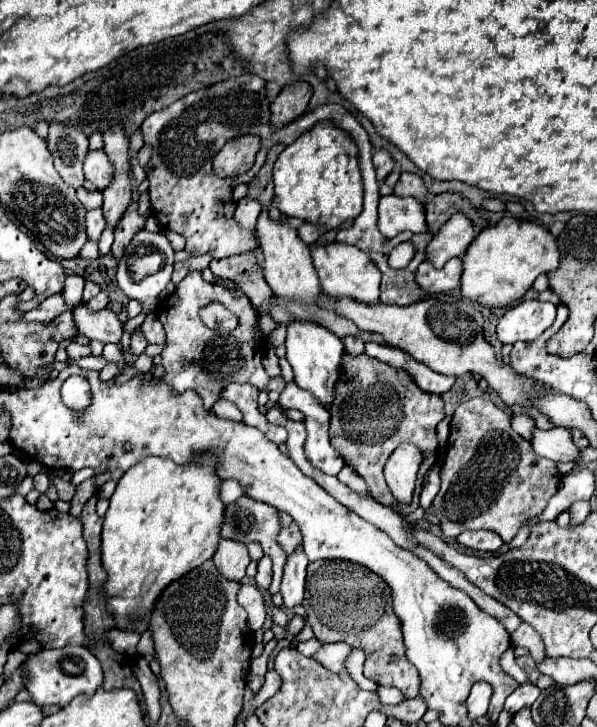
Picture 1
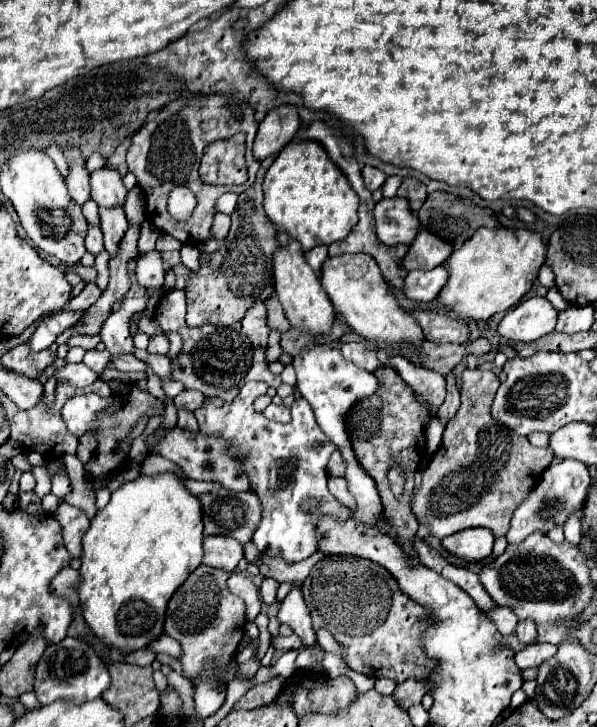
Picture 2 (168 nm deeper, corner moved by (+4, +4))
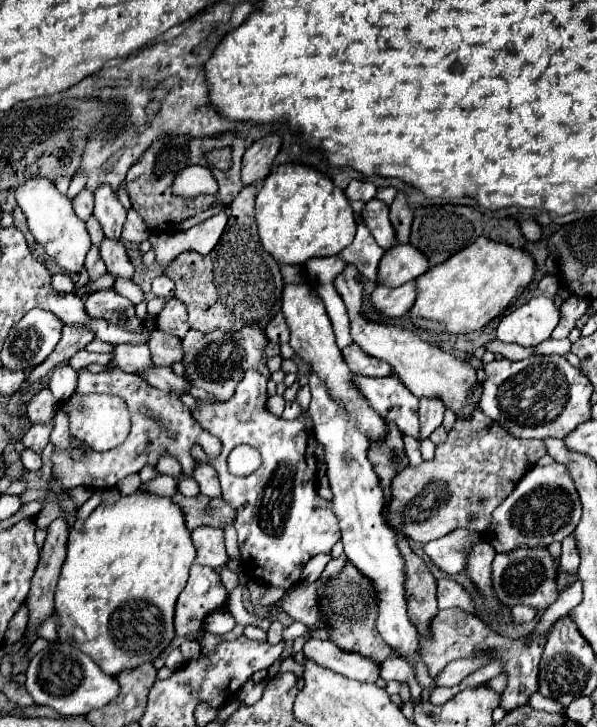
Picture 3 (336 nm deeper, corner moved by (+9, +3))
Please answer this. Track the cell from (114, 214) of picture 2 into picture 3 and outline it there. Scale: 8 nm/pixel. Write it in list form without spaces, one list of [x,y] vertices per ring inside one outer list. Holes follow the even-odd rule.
[[[104,239],[102,247],[100,247],[100,255],[102,255],[102,261],[106,263],[110,275],[122,277],[122,279],[130,279],[134,275],[134,265],[126,253],[124,243]]]

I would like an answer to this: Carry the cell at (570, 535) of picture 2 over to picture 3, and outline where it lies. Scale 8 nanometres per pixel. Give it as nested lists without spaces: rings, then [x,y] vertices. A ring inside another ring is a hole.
[[[566,537],[562,541],[562,561],[560,561],[560,569],[568,575],[574,575],[578,571],[578,565],[580,565],[580,555],[578,555],[578,549],[576,549],[576,543],[574,543],[574,537]]]

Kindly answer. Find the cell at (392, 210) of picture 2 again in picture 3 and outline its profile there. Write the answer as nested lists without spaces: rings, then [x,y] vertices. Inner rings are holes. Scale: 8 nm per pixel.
[[[378,199],[368,201],[362,209],[362,219],[382,249],[390,249],[394,245],[396,235],[394,235],[392,223],[388,219],[388,205],[386,203],[382,203]]]

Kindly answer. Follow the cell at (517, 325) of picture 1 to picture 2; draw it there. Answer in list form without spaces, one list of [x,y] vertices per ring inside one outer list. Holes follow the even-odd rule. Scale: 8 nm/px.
[[[533,296],[519,302],[509,310],[499,322],[497,332],[503,340],[515,342],[533,342],[549,332],[553,332],[557,322],[557,310],[547,298]]]

